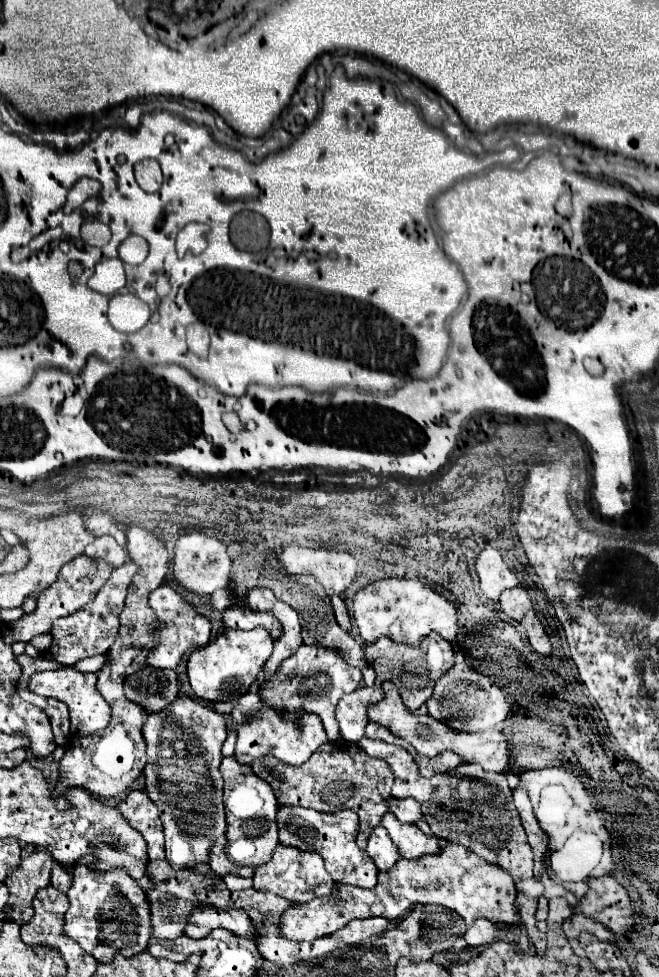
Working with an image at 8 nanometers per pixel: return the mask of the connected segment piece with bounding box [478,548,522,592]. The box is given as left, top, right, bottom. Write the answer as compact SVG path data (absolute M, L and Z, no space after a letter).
M486 548L480 554L480 574L482 574L482 582L486 582L488 588L492 588L492 592L496 590L512 590L512 588L520 588L520 580L516 578L516 574L506 566L506 562L502 560L500 552L494 548Z

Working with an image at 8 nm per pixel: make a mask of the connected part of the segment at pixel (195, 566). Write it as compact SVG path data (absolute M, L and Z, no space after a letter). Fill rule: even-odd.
M184 534L178 538L176 548L174 548L174 580L202 596L202 594L212 594L218 588L226 588L230 584L230 566L232 560L226 554L226 546L218 538L210 538L206 534Z

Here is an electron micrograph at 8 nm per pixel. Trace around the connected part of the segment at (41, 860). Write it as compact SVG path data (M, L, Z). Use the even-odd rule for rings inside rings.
M43 849L24 854L24 862L20 861L20 872L16 872L16 876L8 876L3 882L10 894L6 904L6 920L26 924L32 918L32 898L40 888L50 884L52 862L54 858Z

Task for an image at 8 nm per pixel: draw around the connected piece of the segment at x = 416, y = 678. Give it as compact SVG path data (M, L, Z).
M432 632L428 636L424 636L420 640L418 646L408 646L408 644L396 644L392 638L378 638L374 644L368 644L364 648L366 652L366 660L368 664L376 670L376 684L382 684L386 680L392 680L406 704L406 708L410 712L414 712L416 708L420 708L432 694L434 682L444 674L442 666L438 662L434 662L434 656L428 654L428 642L446 642L446 672L454 666L454 658L456 658L456 650L454 644L444 640L440 634Z

